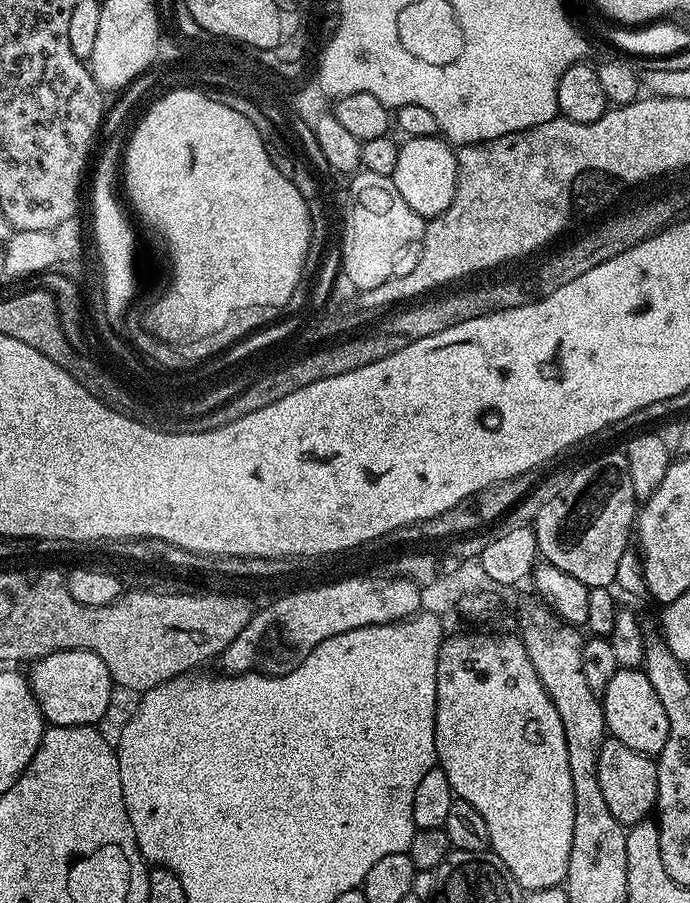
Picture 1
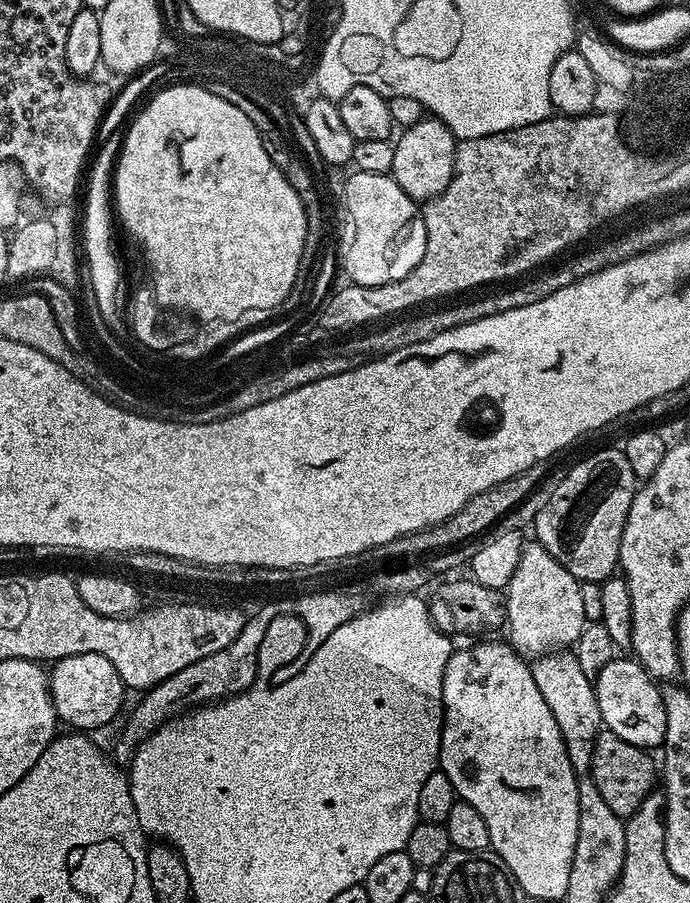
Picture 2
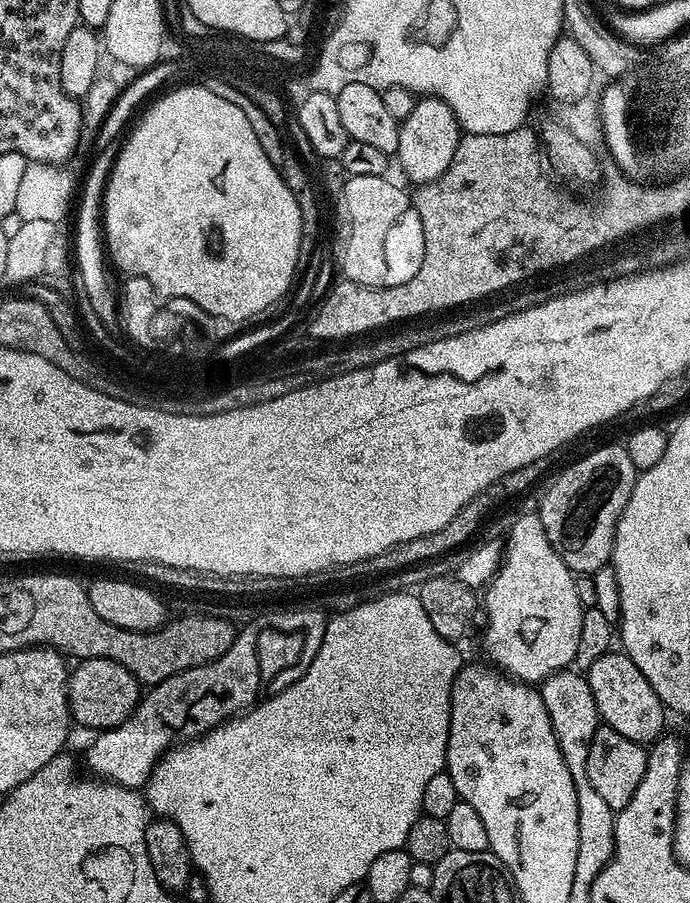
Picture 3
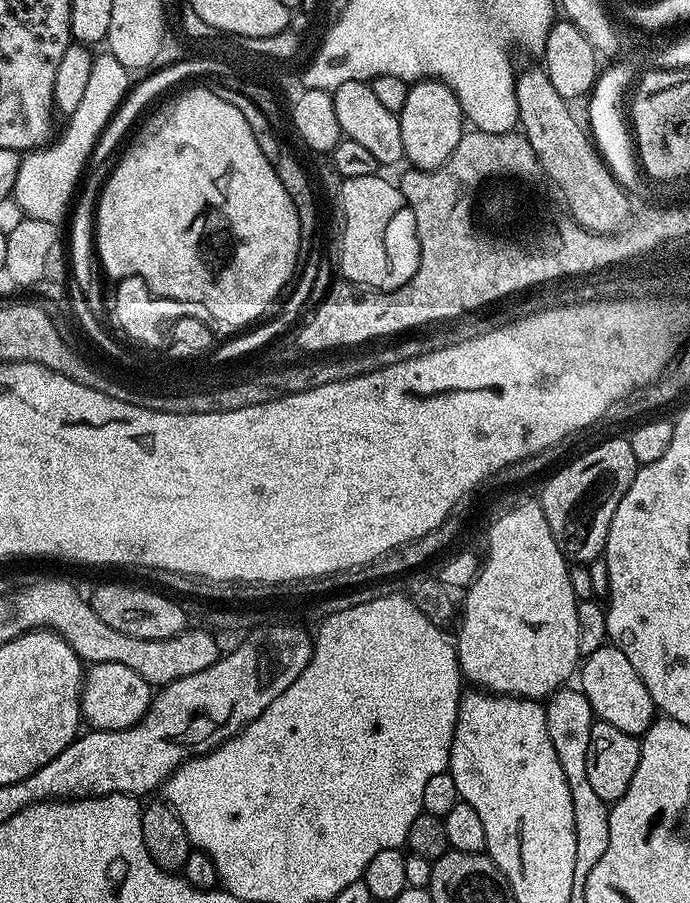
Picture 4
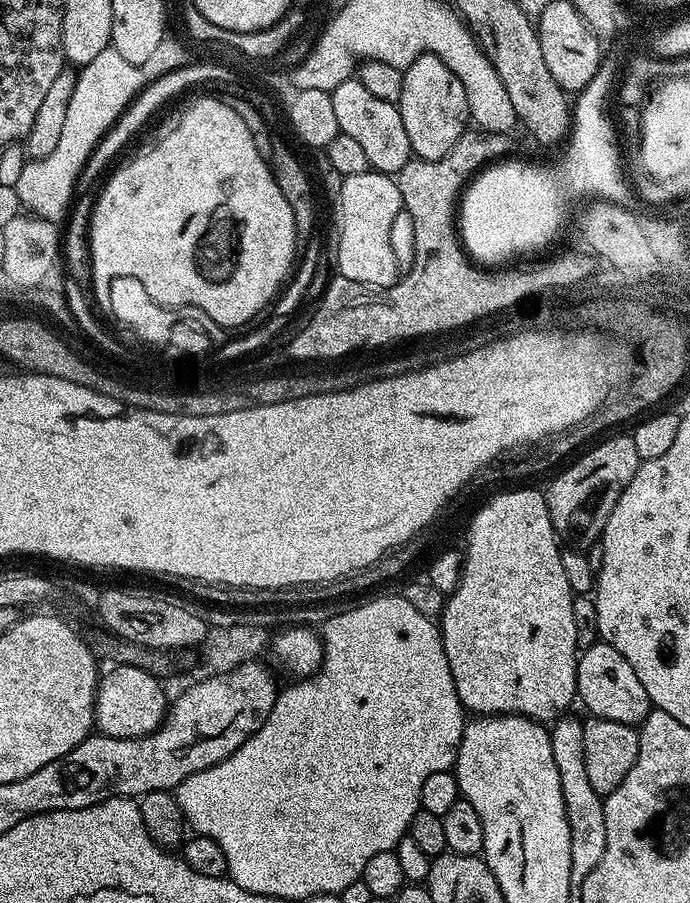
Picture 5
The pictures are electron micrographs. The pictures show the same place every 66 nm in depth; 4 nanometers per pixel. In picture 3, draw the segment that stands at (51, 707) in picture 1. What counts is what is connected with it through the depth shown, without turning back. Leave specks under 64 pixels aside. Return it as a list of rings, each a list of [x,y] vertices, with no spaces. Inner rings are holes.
[[[106,658],[79,661],[70,672],[70,716],[84,728],[103,730],[118,726],[136,709],[142,695],[142,685],[122,666]]]

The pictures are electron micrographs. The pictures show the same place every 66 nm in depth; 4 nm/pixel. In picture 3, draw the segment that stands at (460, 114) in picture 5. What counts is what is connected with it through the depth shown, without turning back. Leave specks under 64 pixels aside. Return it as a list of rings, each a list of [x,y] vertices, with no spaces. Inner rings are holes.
[[[426,96],[417,99],[414,110],[410,110],[410,118],[400,121],[398,134],[398,150],[395,159],[400,159],[400,168],[413,180],[413,185],[428,184],[444,173],[446,166],[450,166],[450,158],[454,158],[454,150],[458,150],[458,142],[462,135],[460,124],[454,118],[454,112],[436,96]]]

